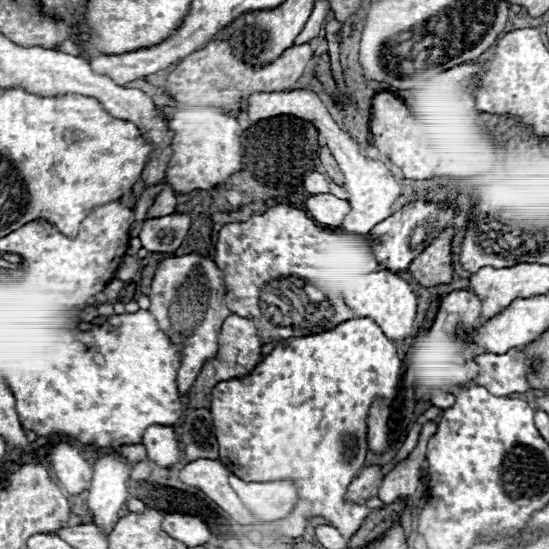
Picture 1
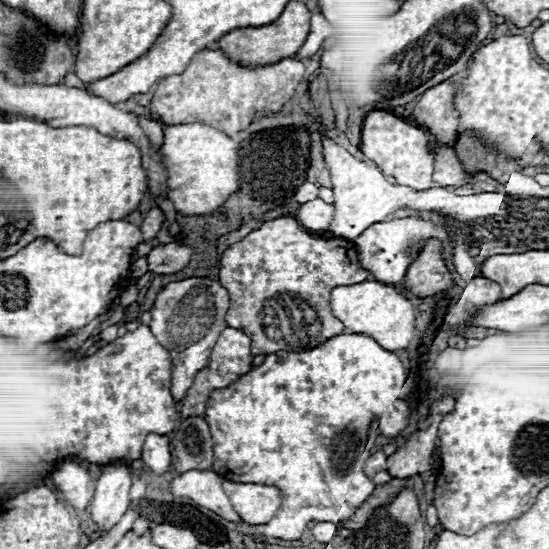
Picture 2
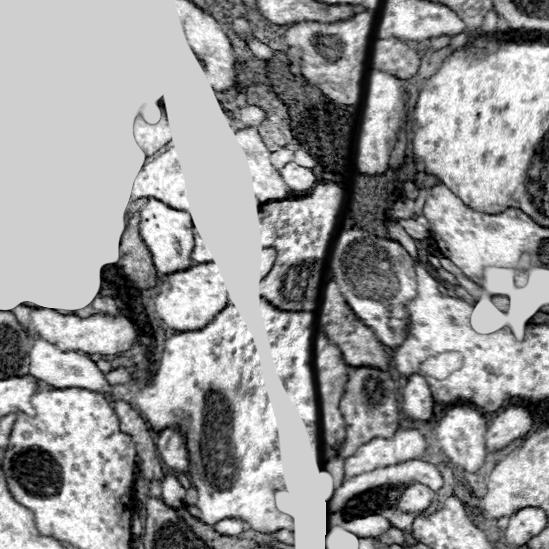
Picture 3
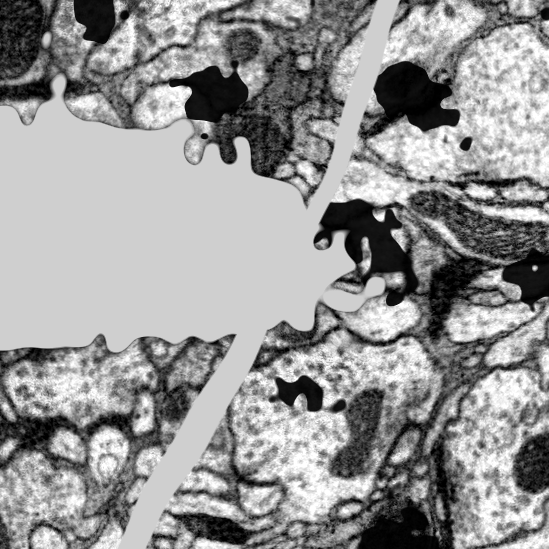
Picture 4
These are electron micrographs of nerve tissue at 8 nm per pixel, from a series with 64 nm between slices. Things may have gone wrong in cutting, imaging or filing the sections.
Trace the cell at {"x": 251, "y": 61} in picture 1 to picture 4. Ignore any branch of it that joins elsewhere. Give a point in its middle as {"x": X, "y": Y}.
{"x": 286, "y": 4}

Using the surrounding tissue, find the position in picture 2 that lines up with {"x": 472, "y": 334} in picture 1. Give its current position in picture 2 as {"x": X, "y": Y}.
{"x": 493, "y": 317}

